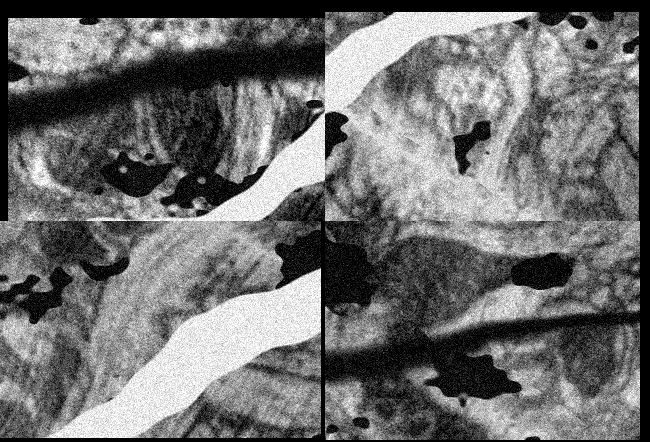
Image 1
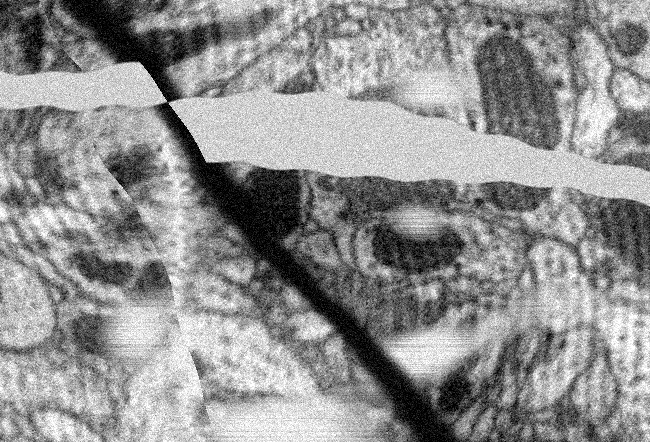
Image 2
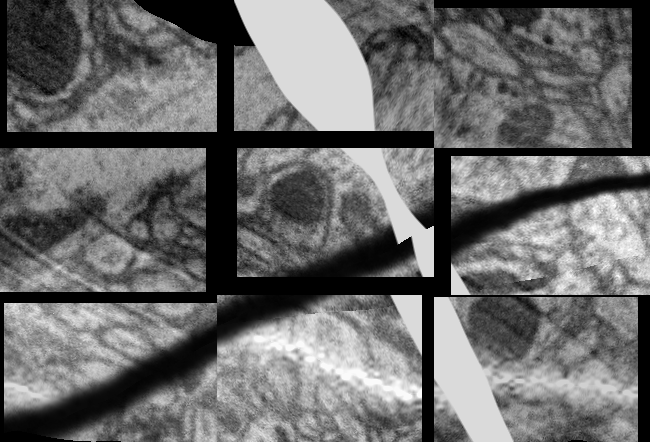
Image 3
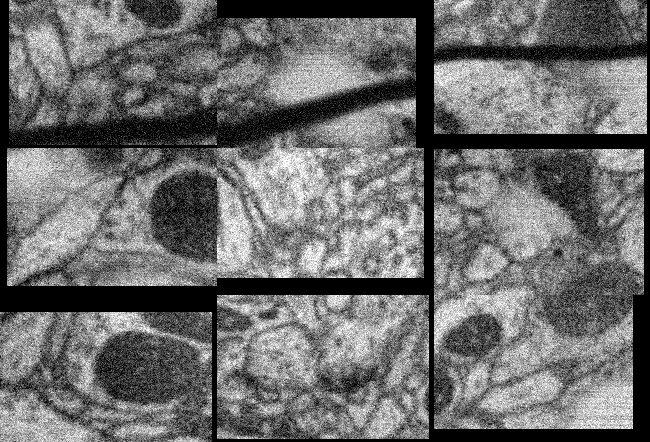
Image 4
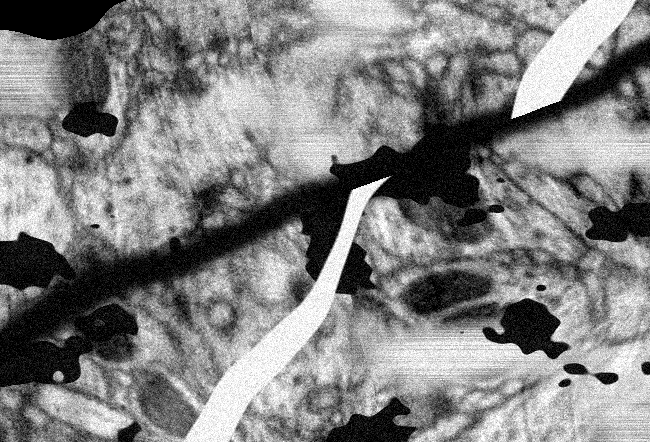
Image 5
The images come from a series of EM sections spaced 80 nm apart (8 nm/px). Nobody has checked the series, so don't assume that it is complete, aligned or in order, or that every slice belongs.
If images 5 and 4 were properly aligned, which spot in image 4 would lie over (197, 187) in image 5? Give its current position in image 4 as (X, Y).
(460, 109)

